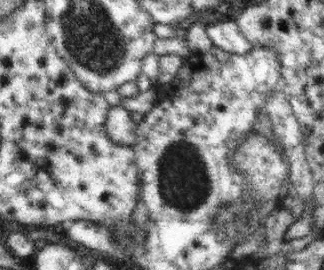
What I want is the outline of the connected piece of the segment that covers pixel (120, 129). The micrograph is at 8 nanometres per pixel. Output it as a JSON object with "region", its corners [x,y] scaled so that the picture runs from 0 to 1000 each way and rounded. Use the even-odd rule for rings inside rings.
{"region":[[[343,385],[324,444],[324,493],[373,537],[410,541],[423,526],[423,459],[401,433],[401,411],[373,385]]]}

